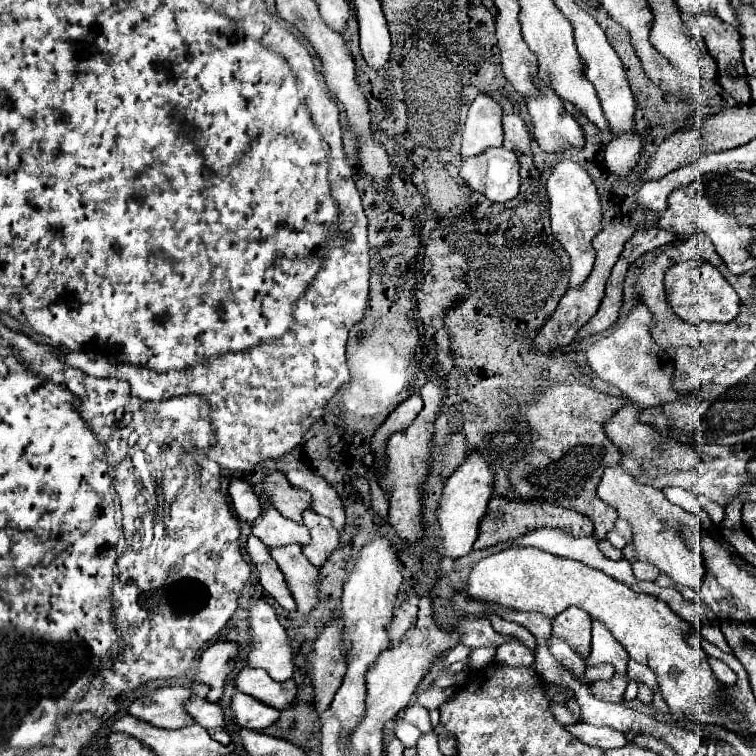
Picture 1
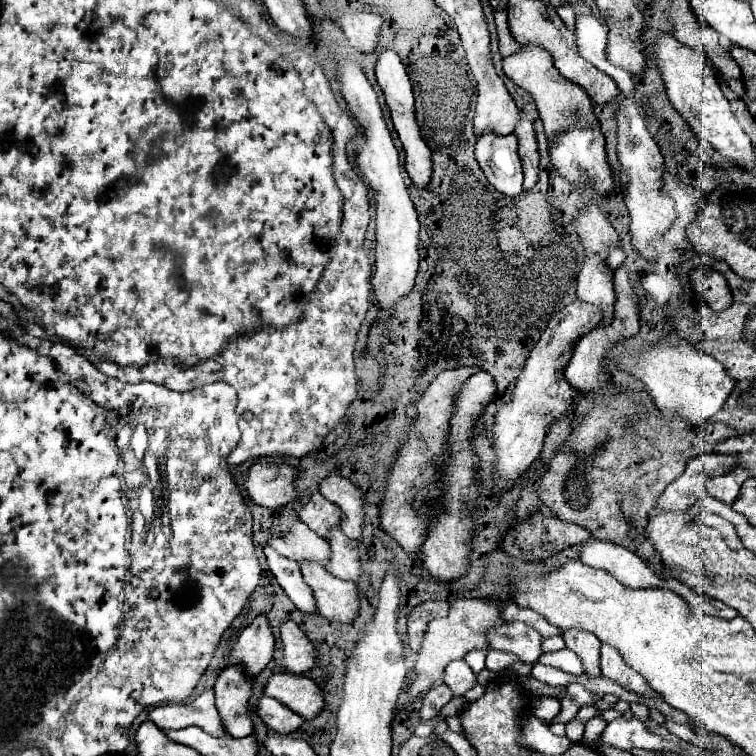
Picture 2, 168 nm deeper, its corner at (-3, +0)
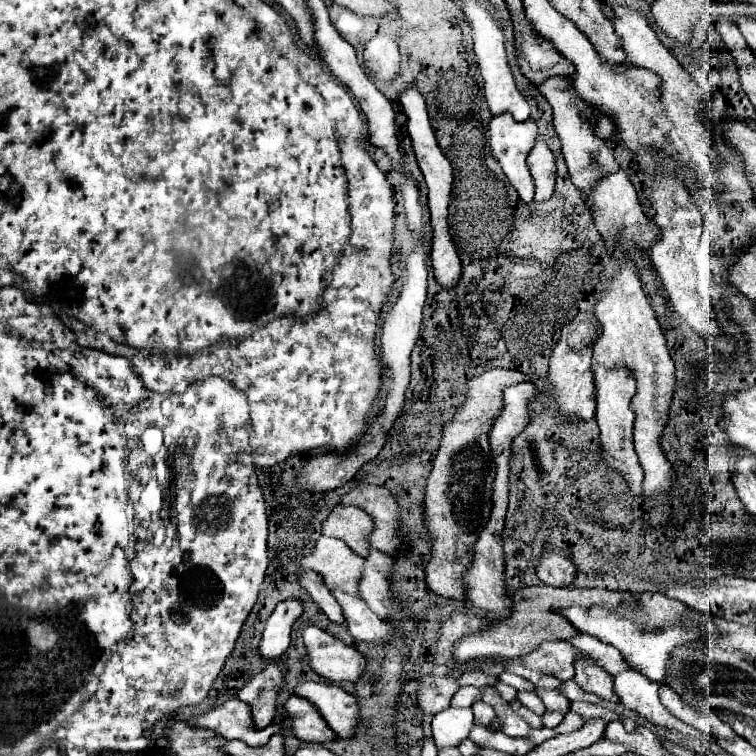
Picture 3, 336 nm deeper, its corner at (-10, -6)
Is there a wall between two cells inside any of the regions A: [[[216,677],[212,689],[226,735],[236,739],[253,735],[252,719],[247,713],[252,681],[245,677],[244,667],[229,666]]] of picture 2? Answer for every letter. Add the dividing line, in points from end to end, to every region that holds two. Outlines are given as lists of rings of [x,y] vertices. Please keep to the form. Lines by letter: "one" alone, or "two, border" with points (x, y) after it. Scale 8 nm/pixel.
A: one

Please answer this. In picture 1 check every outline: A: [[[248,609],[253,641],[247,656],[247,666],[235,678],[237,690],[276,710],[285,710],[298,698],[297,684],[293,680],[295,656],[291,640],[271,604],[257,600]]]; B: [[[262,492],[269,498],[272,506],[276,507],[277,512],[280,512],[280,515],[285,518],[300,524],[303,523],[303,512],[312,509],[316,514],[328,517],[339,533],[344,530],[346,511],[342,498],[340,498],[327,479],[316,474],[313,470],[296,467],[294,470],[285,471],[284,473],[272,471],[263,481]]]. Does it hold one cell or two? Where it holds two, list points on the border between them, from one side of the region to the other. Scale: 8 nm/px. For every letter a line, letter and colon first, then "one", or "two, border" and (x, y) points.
A: two, border (247, 666), (261, 667), (278, 681), (288, 678), (292, 679)
B: two, border (284, 472), (285, 477), (293, 485), (302, 487), (307, 491), (312, 501), (311, 508)

